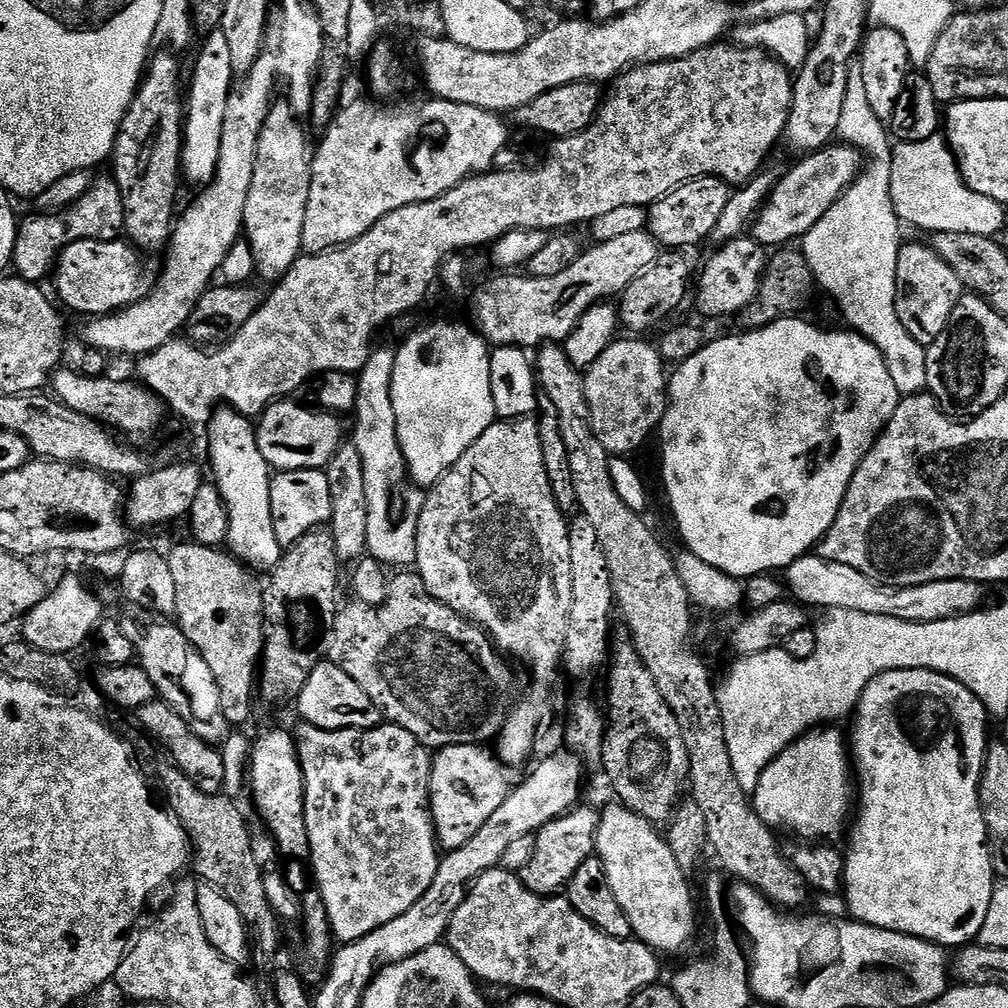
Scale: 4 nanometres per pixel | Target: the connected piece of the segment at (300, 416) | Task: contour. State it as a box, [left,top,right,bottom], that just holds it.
[257,398,345,472]

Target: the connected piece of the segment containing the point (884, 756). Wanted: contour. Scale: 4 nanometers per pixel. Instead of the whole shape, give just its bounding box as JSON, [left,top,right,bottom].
[843,668,994,950]

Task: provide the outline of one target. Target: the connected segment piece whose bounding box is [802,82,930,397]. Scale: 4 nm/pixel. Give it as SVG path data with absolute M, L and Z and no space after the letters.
M859 82L849 83L846 102L842 106L842 122L838 122L838 136L843 143L860 149L866 157L867 167L857 176L851 187L844 192L839 202L830 206L830 210L826 210L824 217L803 236L802 251L808 260L808 265L812 268L817 285L821 289L825 288L836 299L841 314L852 323L849 325L860 335L879 346L880 353L888 362L888 368L892 372L901 397L915 396L923 393L930 384L928 354L925 345L916 341L906 330L906 326L902 326L900 315L896 309L898 303L896 271L898 270L898 254L902 247L902 239L900 240L902 221L896 215L890 188L894 144L890 139L890 132L885 121L880 120L878 114L874 114L874 109L870 106L869 99L866 98L864 85Z

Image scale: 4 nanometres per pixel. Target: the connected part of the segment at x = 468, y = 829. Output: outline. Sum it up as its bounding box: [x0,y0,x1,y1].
[428,744,510,850]

